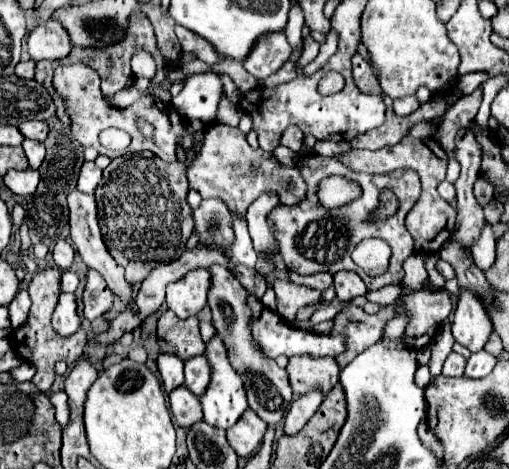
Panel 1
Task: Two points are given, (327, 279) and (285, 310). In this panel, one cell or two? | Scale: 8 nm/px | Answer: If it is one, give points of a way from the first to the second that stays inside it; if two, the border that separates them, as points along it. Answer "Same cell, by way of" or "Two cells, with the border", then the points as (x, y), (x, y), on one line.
Two cells, with the border (290, 280), (295, 284), (307, 286), (307, 288), (314, 288), (322, 291)

